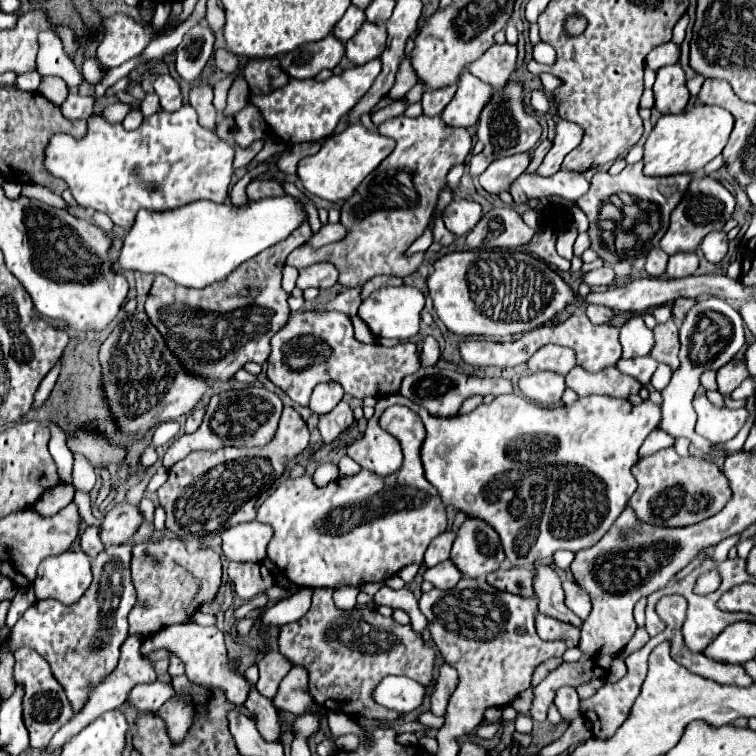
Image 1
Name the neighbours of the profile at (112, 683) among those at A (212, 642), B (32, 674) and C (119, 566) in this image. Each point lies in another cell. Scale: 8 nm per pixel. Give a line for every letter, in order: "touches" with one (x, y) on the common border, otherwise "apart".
A: touches (140, 649)
B: touches (59, 729)
C: touches (105, 677)

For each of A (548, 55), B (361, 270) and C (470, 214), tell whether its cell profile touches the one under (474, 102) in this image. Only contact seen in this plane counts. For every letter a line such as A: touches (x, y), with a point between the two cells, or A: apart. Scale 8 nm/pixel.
A: apart
B: touches (453, 126)
C: apart

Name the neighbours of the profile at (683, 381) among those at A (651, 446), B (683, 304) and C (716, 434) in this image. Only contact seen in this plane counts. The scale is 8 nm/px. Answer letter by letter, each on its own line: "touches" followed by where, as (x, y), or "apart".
A: touches (667, 432)
B: touches (686, 312)
C: touches (695, 416)

